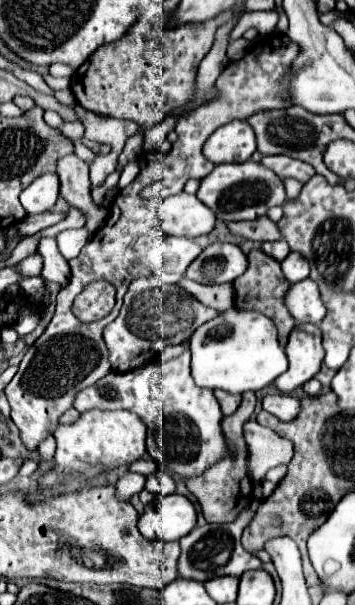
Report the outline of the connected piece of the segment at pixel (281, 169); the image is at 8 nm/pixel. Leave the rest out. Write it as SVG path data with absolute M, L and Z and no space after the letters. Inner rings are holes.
M263 156L261 164L267 166L267 168L271 168L281 180L295 178L301 184L305 184L315 174L309 164L305 164L301 160L295 160L291 156Z

